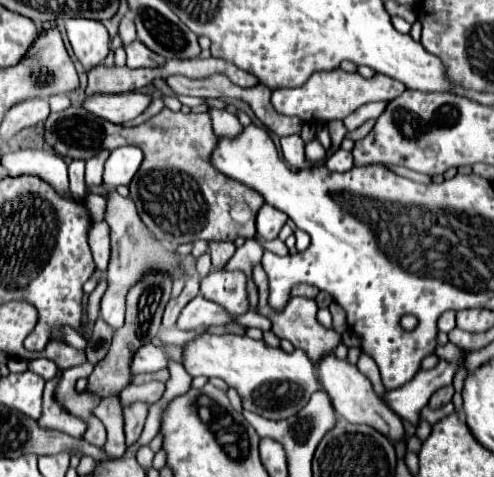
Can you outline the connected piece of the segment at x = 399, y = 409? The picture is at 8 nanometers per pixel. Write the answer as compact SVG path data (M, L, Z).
M459 350L459 352L461 352L459 362L447 362L447 360L439 358L435 368L419 370L419 374L415 374L415 378L411 378L411 382L407 382L401 388L389 390L385 394L385 402L389 404L389 408L395 414L399 414L403 420L417 426L419 424L419 410L427 406L433 392L437 392L439 388L443 388L447 384L453 384L455 372L461 366L465 368L467 352L465 350Z

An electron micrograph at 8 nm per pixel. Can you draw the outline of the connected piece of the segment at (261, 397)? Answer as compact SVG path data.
M205 332L183 346L183 366L191 376L217 376L225 380L239 392L245 410L269 420L293 416L307 404L315 390L321 390L311 360L303 350L287 354L249 336Z

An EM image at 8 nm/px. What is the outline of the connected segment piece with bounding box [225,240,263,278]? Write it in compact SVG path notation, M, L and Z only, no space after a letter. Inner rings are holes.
M245 240L245 244L241 248L237 248L235 256L227 262L225 268L245 268L245 274L251 278L253 266L259 264L261 256L263 256L261 244L255 240Z

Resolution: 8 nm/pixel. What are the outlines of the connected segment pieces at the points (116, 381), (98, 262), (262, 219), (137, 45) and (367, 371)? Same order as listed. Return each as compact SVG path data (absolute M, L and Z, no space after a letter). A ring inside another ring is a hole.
M147 274L147 278L141 278L129 292L127 292L127 320L125 326L115 330L115 338L111 344L109 354L95 366L93 374L87 380L85 392L93 392L99 396L109 396L121 392L131 382L131 356L133 352L143 344L143 340L151 340L151 336L157 334L161 324L161 314L165 310L165 304L171 296L173 278L167 278L167 274Z
M105 222L91 224L91 234L89 234L89 248L93 252L93 262L99 270L107 268L109 262L109 226Z
M265 204L257 214L257 236L263 240L277 238L279 230L285 226L285 222L287 222L287 214Z
M139 40L129 44L125 48L125 52L127 52L127 66L129 68L155 68L155 66L165 64L165 58L147 50L147 46L143 46L143 42L139 42Z
M361 354L359 362L357 362L357 368L359 368L359 370L361 370L369 380L371 380L375 392L383 398L383 394L385 394L387 390L385 390L385 386L381 384L381 376L379 376L379 368L377 368L377 364L375 364L371 358L367 358L365 354Z

